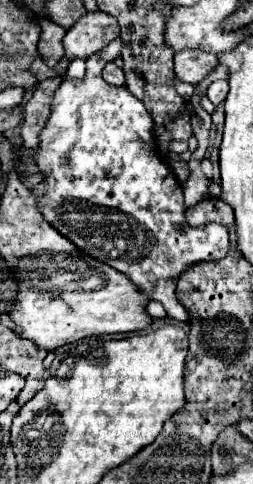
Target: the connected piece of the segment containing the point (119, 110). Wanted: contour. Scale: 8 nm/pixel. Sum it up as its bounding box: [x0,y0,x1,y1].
[32,37,230,323]

